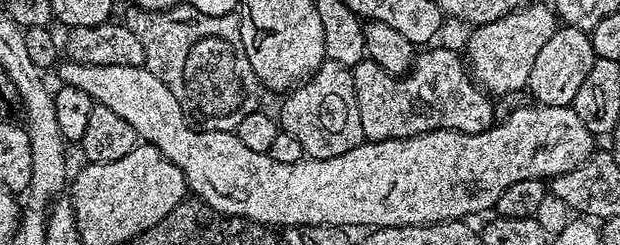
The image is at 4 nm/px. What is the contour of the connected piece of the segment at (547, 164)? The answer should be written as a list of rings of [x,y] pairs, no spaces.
[[[64,60],[59,63],[59,70],[61,78],[59,81],[63,85],[82,88],[82,92],[86,92],[92,97],[93,103],[111,108],[118,116],[122,116],[122,120],[126,120],[126,124],[130,124],[130,128],[134,128],[137,139],[141,143],[158,148],[158,152],[162,152],[162,156],[166,156],[172,161],[180,169],[185,180],[188,181],[189,191],[199,201],[205,202],[207,206],[214,208],[222,215],[233,214],[234,216],[242,216],[243,218],[260,222],[263,226],[271,226],[273,228],[287,228],[290,226],[339,226],[341,228],[353,228],[352,226],[368,226],[367,228],[379,228],[382,226],[429,226],[430,224],[438,224],[439,222],[464,220],[469,217],[467,214],[480,214],[483,210],[491,211],[496,205],[498,196],[502,196],[502,192],[506,192],[506,188],[510,188],[510,184],[518,184],[518,180],[530,180],[531,178],[554,179],[560,174],[565,174],[574,168],[578,168],[585,160],[591,158],[597,149],[597,139],[590,132],[590,128],[586,128],[586,124],[582,124],[582,120],[578,120],[578,116],[572,111],[571,106],[529,104],[526,108],[514,112],[514,116],[499,119],[486,132],[467,134],[466,132],[458,132],[457,130],[435,130],[434,132],[419,134],[413,138],[395,138],[394,140],[382,140],[381,142],[369,142],[366,140],[358,148],[350,148],[350,152],[342,152],[342,156],[330,156],[329,158],[310,158],[305,156],[298,159],[294,164],[282,164],[278,160],[271,158],[268,153],[254,152],[250,148],[246,148],[246,144],[242,144],[242,140],[238,140],[236,133],[231,130],[201,130],[197,128],[180,111],[180,105],[176,97],[174,97],[174,92],[170,92],[168,85],[162,80],[158,80],[158,76],[154,76],[154,72],[150,72],[145,65],[94,64],[93,66],[87,66],[81,62]]]

